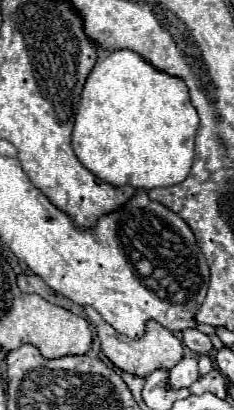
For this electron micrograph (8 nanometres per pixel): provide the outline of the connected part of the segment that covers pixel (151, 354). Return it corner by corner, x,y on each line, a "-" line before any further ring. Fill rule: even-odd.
91,306
85,308
85,314
89,316
91,324
93,324
95,330
97,330
97,336
99,336
99,340
101,340
101,350
103,350
103,354
109,358
109,362
111,362
113,366
117,366
117,368
123,370
123,372
129,372
129,374
133,374
133,376
145,378
145,376
149,376
149,374
155,372
155,370
167,370
167,372
169,372
169,370
183,358
183,344
181,344
181,340
179,340
173,332
169,332
167,328
159,326
157,322
149,322
149,324
147,324
147,330
145,330
145,336
143,336
143,338
131,340
131,338
127,338
127,336
123,336
123,334
117,334
115,328
109,326

